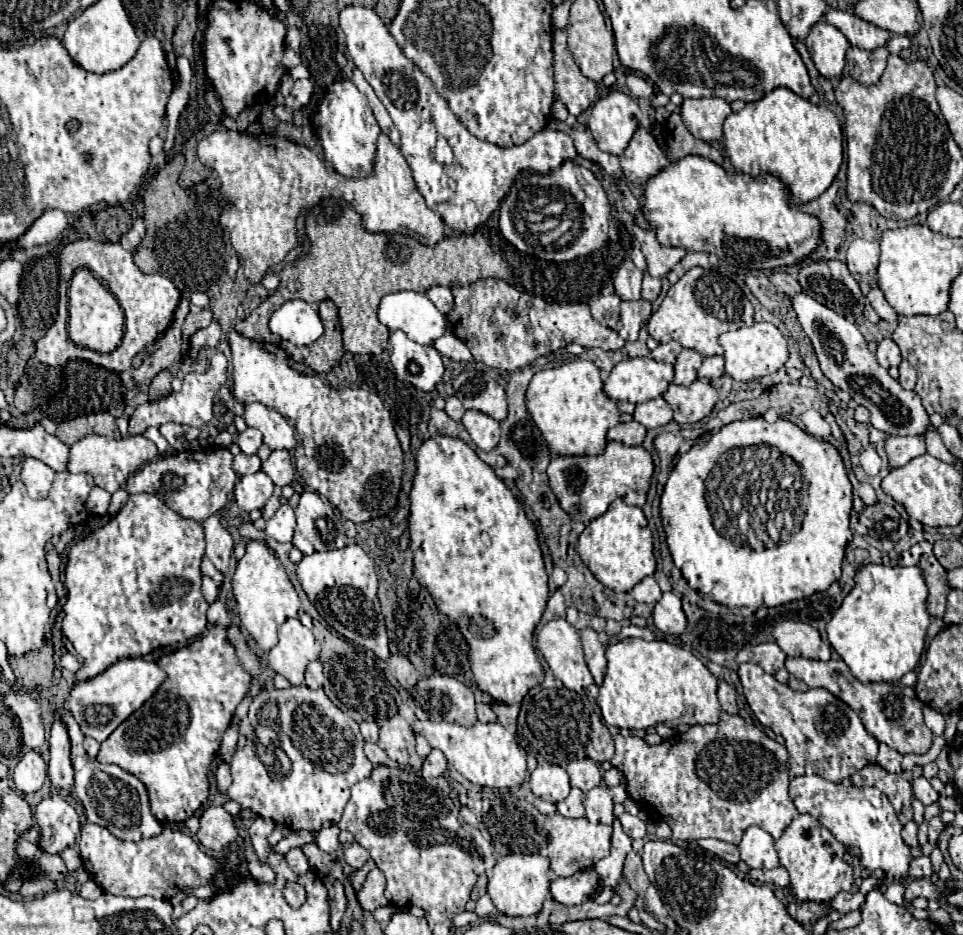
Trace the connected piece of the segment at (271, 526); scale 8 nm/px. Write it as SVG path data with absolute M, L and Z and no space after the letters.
M282 504L276 514L266 522L266 534L276 542L292 542L292 534L296 528L294 510L288 504Z

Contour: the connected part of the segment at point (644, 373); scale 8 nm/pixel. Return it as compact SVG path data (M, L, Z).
M628 358L618 362L604 380L604 394L614 400L632 404L648 402L662 396L674 378L674 368L652 358Z

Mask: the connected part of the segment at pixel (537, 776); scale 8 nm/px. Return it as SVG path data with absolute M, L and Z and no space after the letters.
M540 764L530 774L530 790L546 802L562 802L570 792L568 774L556 764Z

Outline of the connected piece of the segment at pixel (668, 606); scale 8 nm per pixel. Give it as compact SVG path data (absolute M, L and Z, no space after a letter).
M674 592L662 594L662 598L654 606L652 618L654 626L664 634L678 636L686 630L686 616L682 612L681 598L678 598Z

